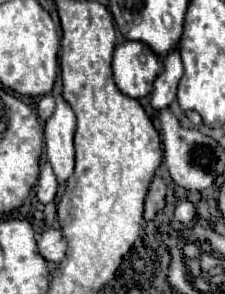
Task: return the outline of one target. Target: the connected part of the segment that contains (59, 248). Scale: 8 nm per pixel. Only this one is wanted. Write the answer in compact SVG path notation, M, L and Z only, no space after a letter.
M48 227L38 241L40 255L50 263L60 263L66 257L66 239L56 227Z

